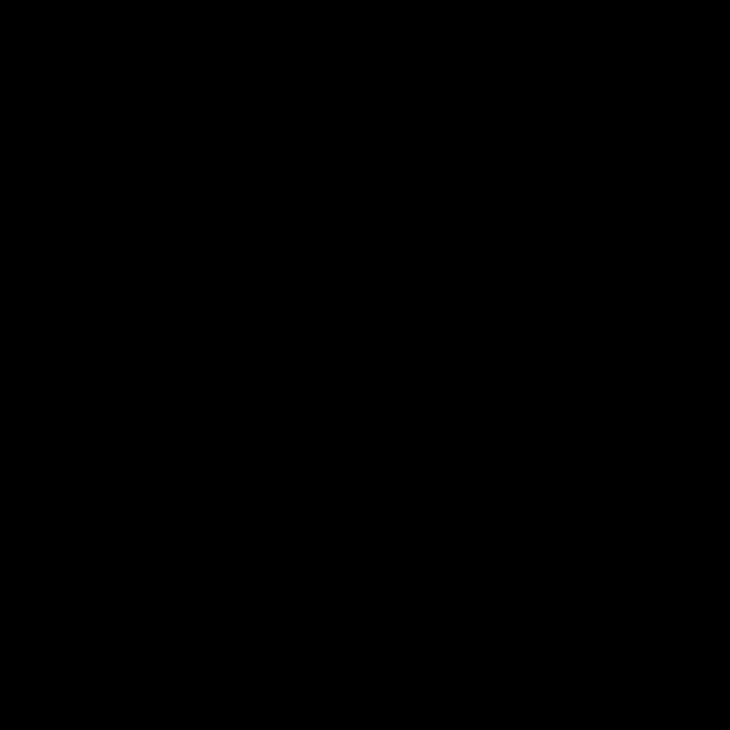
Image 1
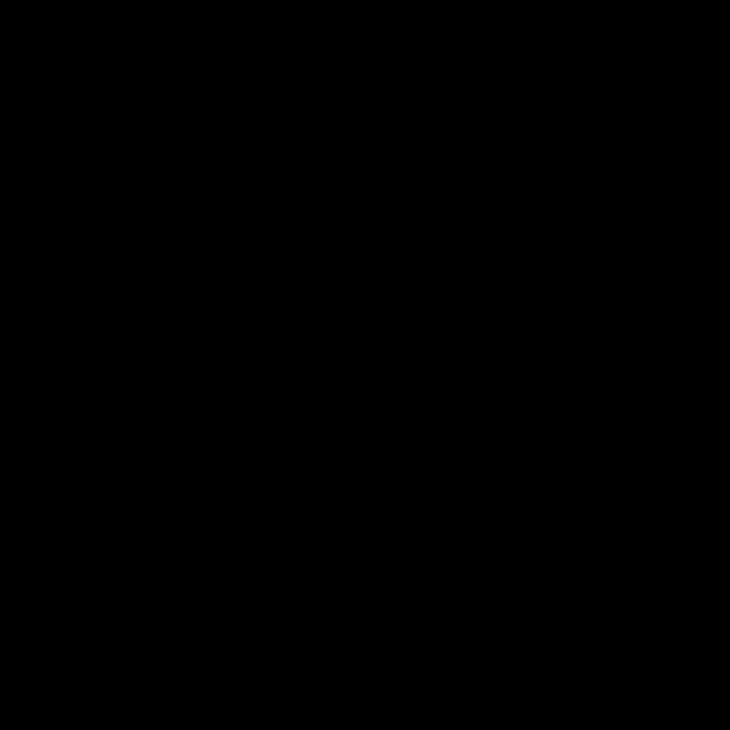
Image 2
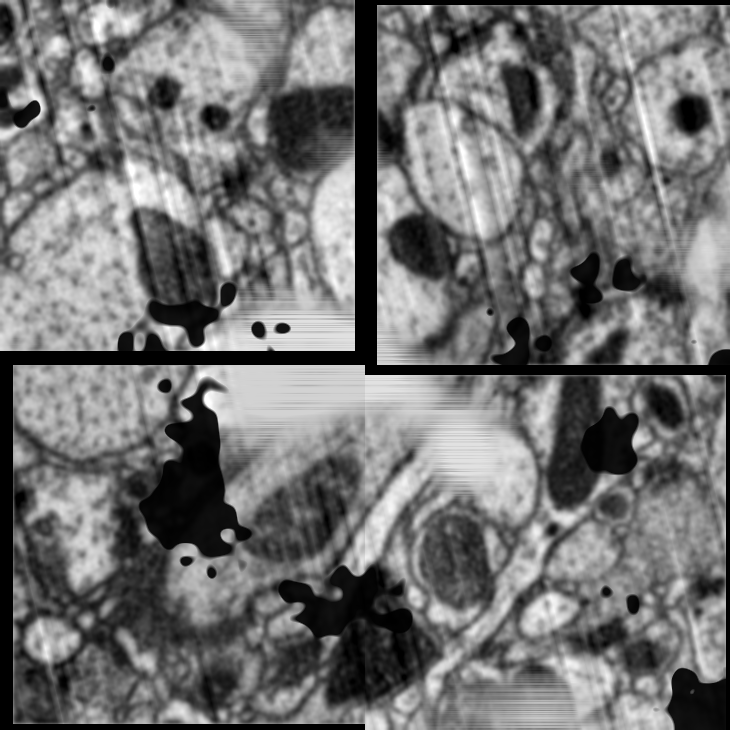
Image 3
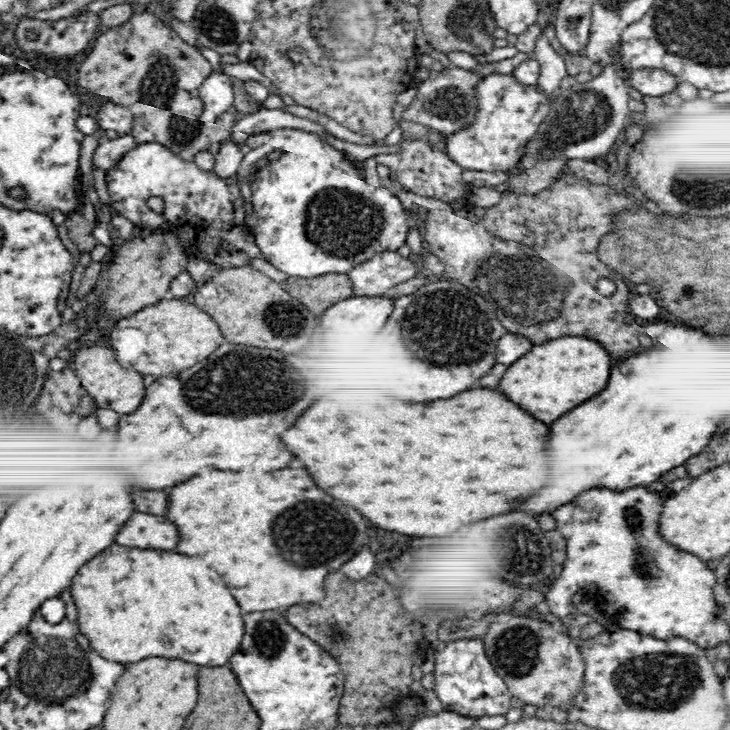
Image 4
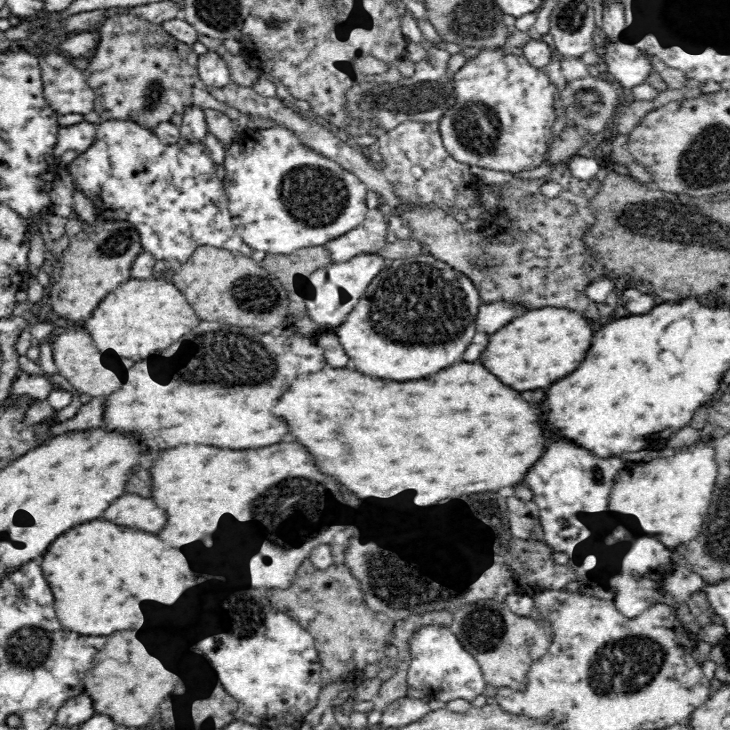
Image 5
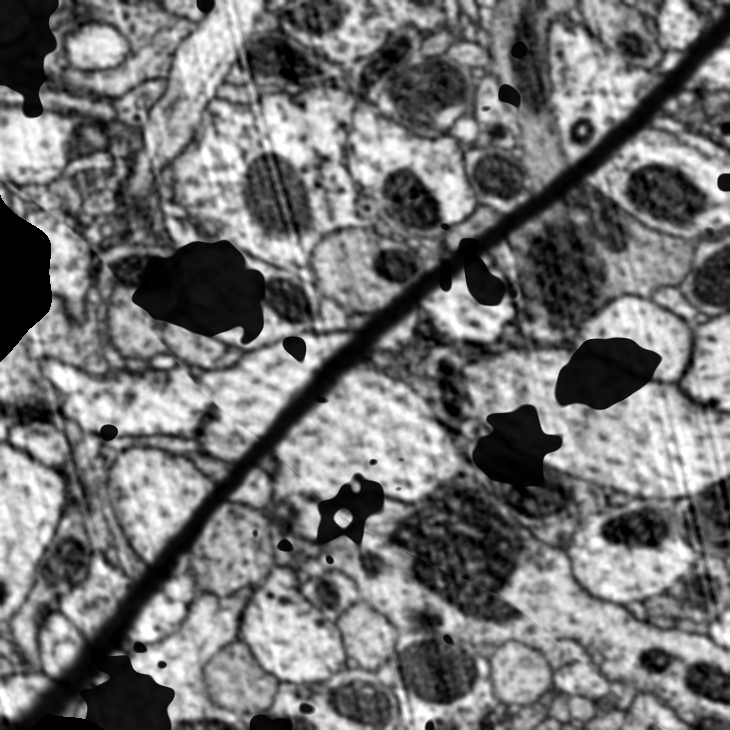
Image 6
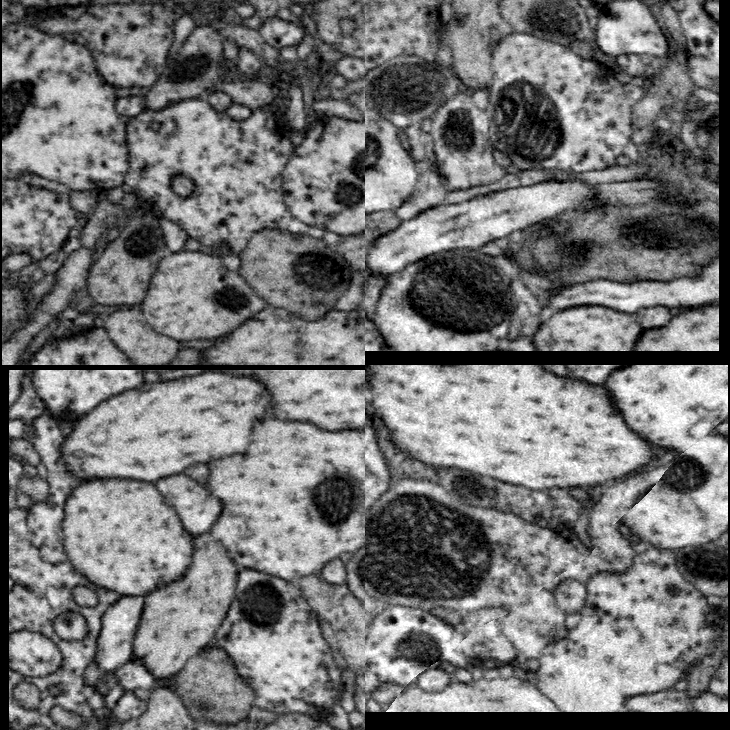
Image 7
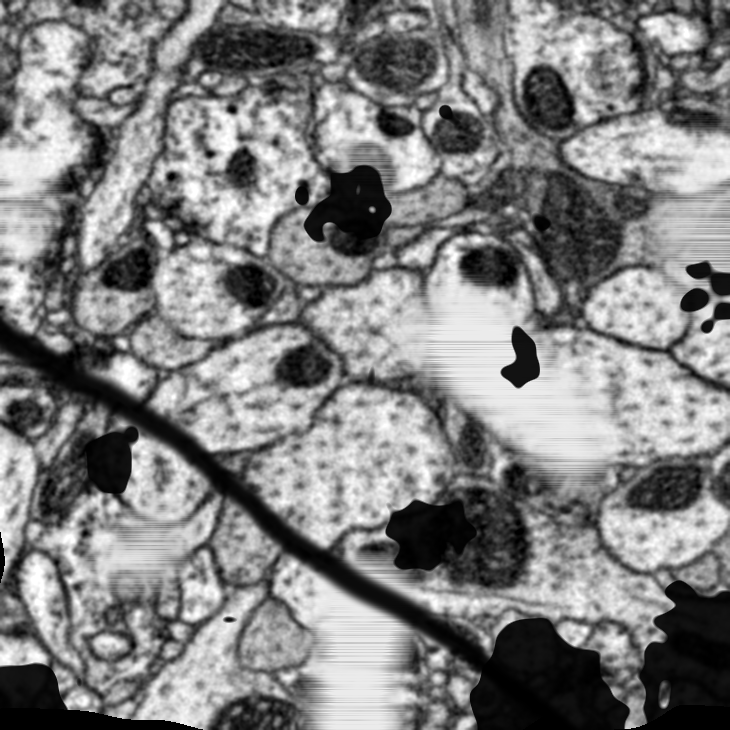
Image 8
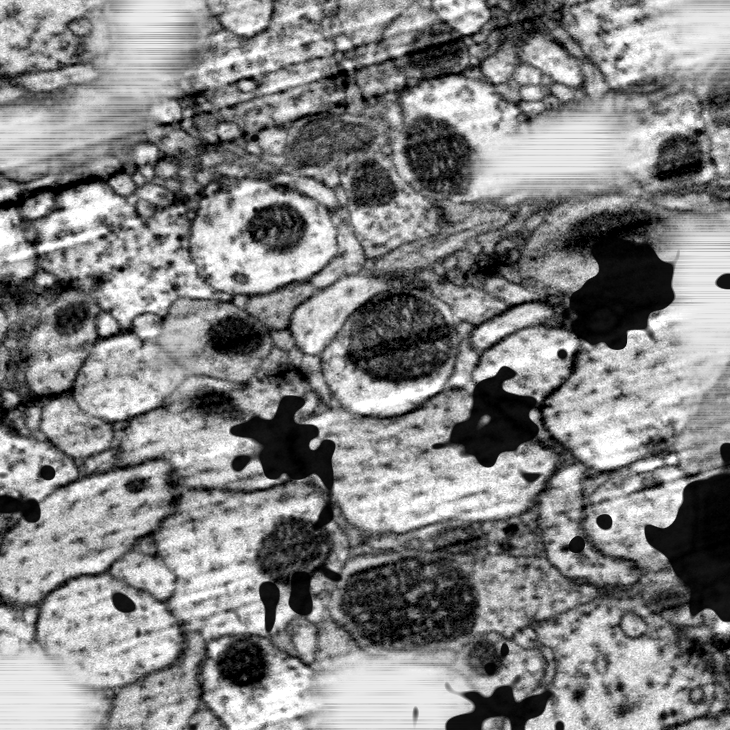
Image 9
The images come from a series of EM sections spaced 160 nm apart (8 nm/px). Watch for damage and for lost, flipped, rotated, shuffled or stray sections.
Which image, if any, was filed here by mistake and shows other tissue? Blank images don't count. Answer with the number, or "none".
3

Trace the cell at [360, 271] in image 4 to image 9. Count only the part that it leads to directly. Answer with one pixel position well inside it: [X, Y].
[351, 257]

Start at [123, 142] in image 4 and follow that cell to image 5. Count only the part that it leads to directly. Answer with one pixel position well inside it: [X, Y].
[72, 141]

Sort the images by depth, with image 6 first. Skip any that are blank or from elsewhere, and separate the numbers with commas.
6, 8, 7, 9, 5, 4

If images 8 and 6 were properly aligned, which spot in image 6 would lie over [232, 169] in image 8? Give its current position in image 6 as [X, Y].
[260, 173]

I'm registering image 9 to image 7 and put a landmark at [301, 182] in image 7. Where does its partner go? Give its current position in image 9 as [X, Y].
[213, 249]

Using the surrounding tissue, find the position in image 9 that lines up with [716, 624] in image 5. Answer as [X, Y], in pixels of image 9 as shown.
[716, 628]

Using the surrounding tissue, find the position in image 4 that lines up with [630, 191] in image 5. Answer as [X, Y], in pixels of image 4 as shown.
[632, 203]

